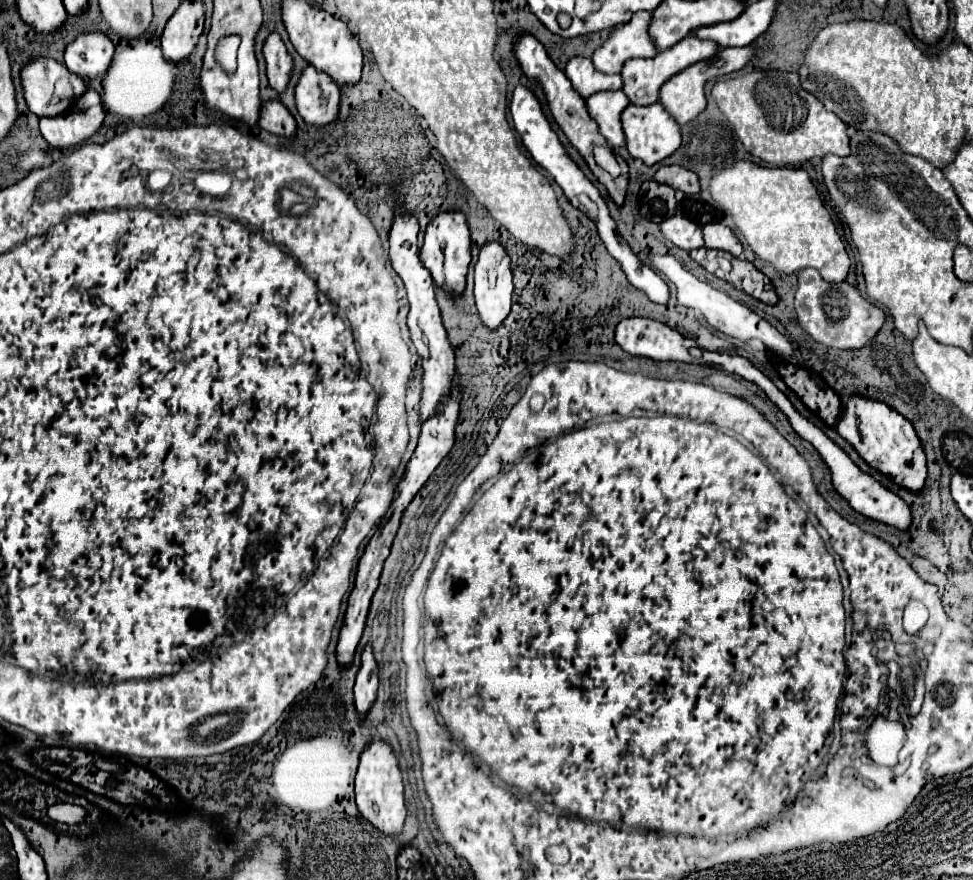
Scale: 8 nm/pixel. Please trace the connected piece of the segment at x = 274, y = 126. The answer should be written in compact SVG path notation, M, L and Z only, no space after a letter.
M267 101L261 105L259 127L269 133L285 137L293 137L297 131L293 115L287 111L287 107L281 101Z

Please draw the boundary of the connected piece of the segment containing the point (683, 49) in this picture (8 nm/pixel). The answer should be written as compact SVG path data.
M691 35L691 37L685 37L681 41L681 45L673 45L671 49L657 53L657 57L653 57L653 59L629 59L621 71L623 91L629 97L629 101L635 105L657 103L659 101L659 89L669 77L681 73L683 69L687 69L689 65L695 65L697 61L709 61L709 59L717 57L717 53L719 53L719 45L715 41L703 41L695 35Z

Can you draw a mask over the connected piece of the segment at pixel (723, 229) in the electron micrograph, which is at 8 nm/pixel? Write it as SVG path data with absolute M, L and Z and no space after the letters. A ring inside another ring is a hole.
M709 223L703 227L703 237L705 237L705 247L707 249L719 249L727 251L733 257L741 255L741 243L735 237L735 233L721 223Z

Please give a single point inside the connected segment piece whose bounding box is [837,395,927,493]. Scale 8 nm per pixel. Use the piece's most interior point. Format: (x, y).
(886, 440)

